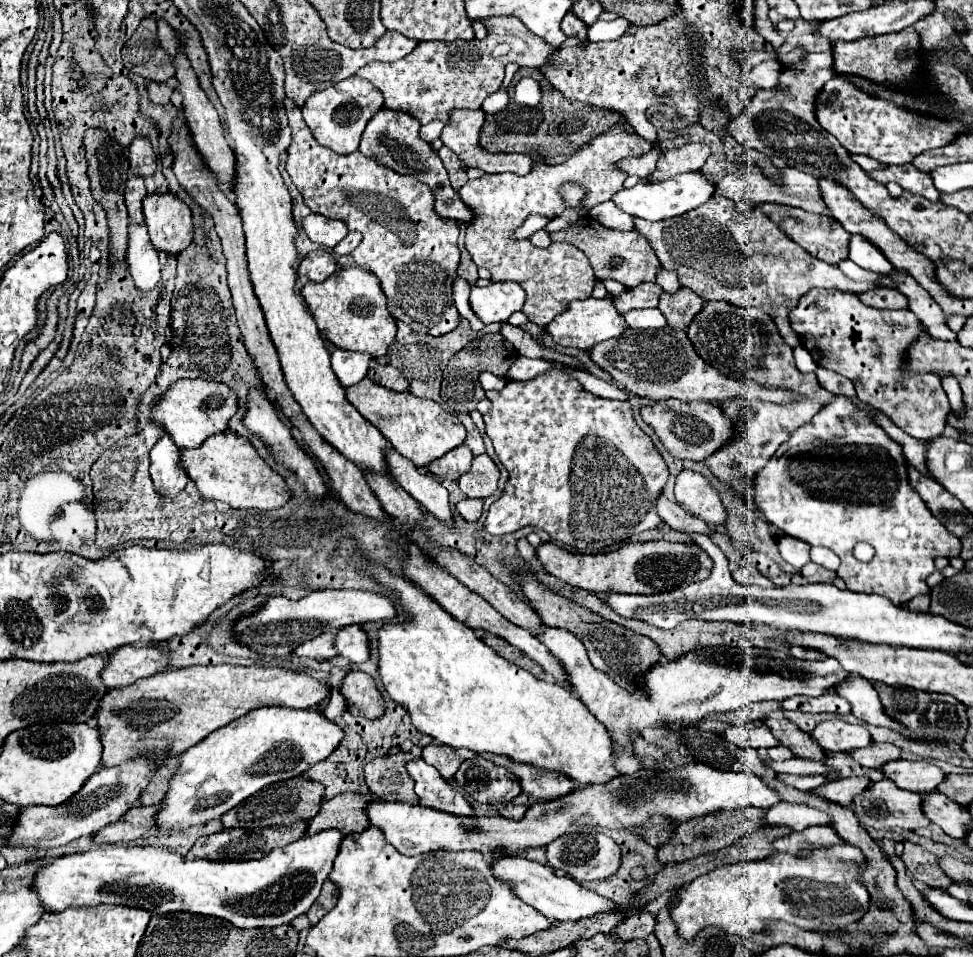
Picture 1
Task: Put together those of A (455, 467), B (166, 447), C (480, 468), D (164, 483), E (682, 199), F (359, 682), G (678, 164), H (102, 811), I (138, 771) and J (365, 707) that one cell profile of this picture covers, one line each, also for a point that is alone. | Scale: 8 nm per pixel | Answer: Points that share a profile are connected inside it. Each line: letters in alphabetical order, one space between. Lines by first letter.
A
B D
C
E
F J
G
H I

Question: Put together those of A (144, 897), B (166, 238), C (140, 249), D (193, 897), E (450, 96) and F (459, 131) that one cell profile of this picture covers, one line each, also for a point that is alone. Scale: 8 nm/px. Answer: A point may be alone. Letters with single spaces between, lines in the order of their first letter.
A D
B
C
E
F

